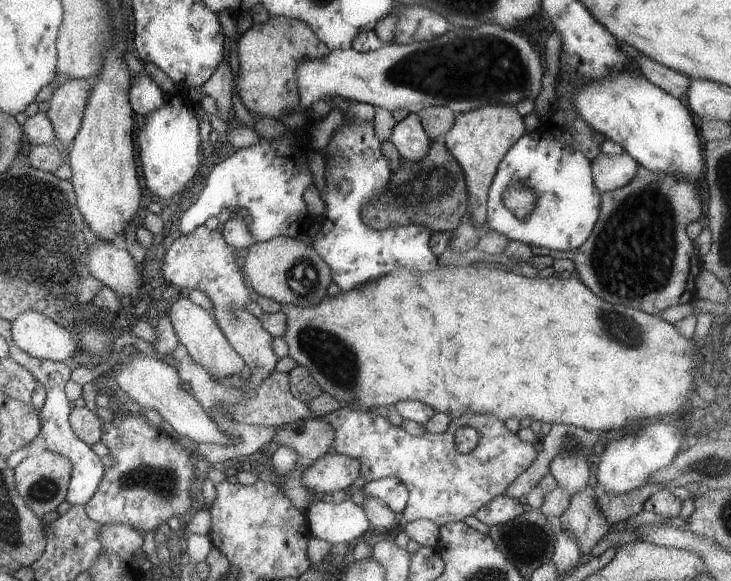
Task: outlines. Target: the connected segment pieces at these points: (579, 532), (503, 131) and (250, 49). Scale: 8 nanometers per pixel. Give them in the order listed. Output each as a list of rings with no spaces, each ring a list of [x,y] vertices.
[[[588,484],[582,488],[582,492],[574,494],[568,510],[559,518],[562,524],[568,526],[568,530],[576,536],[584,556],[589,555],[611,528],[608,518],[600,510],[596,491],[593,491]]]
[[[488,104],[488,106],[482,106],[482,108],[474,108],[474,110],[469,112],[464,112],[456,116],[454,126],[450,132],[448,132],[444,139],[445,146],[452,152],[452,155],[464,170],[466,176],[466,184],[468,184],[468,198],[469,211],[472,216],[471,219],[474,224],[486,225],[487,218],[487,199],[488,190],[492,185],[492,180],[496,175],[498,166],[502,161],[502,158],[506,155],[506,152],[526,133],[526,128],[524,126],[523,118],[519,114],[516,105],[514,104]]]
[[[270,17],[264,24],[253,24],[238,40],[240,69],[236,76],[236,92],[246,109],[252,114],[277,119],[284,110],[298,110],[299,94],[296,70],[304,60],[323,58],[331,49],[316,36],[312,26],[300,20]]]

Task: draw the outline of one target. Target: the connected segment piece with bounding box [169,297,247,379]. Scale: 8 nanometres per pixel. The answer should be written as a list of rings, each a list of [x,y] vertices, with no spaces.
[[[180,297],[180,299],[173,304],[169,316],[180,345],[186,346],[190,357],[196,364],[204,366],[204,368],[209,371],[209,374],[214,375],[216,379],[229,378],[234,376],[234,374],[241,374],[244,378],[246,377],[247,365],[245,361],[228,343],[224,332],[220,330],[218,322],[216,322],[211,313],[193,304],[192,300]]]

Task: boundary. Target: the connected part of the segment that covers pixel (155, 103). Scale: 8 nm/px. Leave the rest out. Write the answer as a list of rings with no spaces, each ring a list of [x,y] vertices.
[[[140,70],[133,76],[129,96],[134,113],[146,117],[164,104],[166,94],[146,71]]]

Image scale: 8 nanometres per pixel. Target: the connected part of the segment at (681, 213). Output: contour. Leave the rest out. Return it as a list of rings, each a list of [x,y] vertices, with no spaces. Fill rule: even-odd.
[[[638,164],[636,176],[629,184],[601,194],[598,221],[580,248],[552,251],[530,245],[530,250],[533,255],[570,258],[576,264],[581,282],[596,296],[658,315],[666,308],[695,300],[695,281],[702,270],[702,260],[686,228],[702,213],[699,189],[699,184],[678,178],[676,174],[648,171]]]

